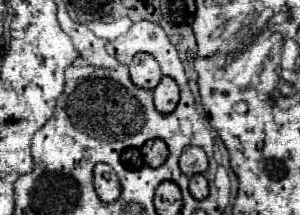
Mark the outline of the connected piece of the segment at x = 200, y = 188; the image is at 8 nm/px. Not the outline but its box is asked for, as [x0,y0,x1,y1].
[190,175,208,199]

